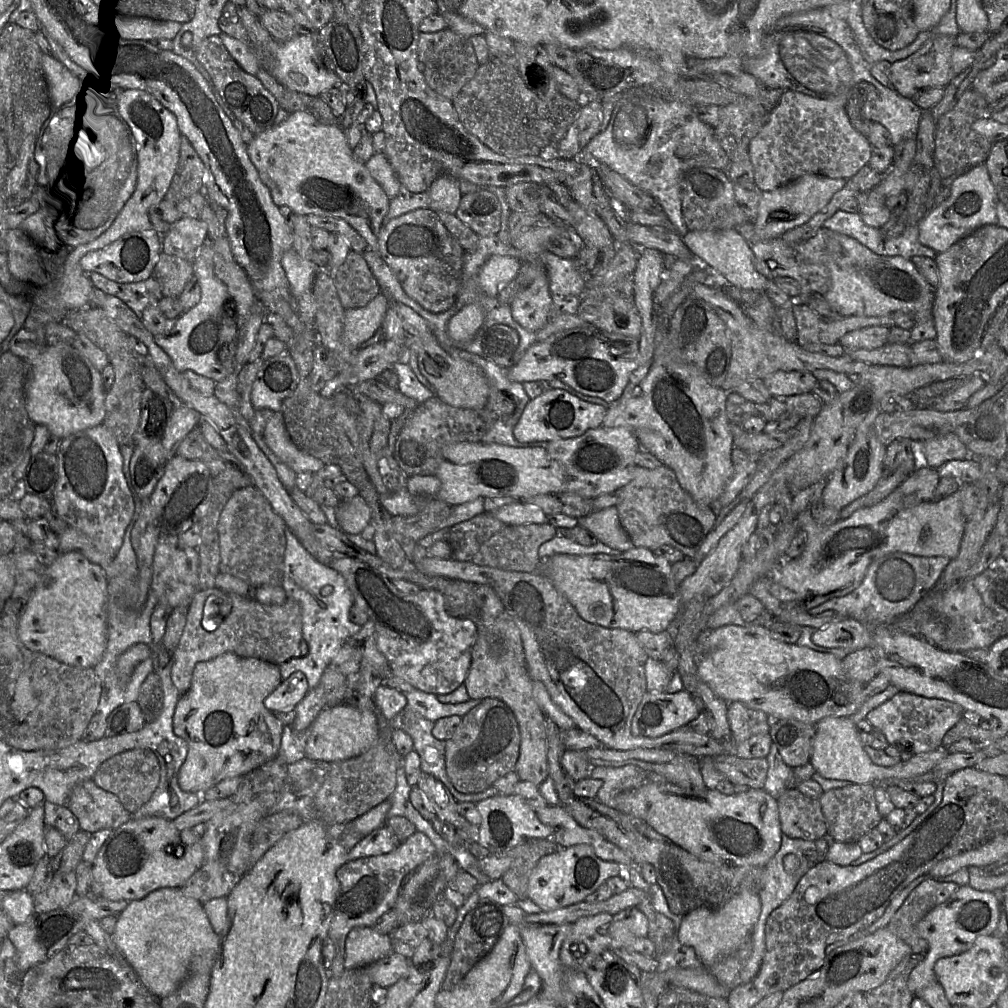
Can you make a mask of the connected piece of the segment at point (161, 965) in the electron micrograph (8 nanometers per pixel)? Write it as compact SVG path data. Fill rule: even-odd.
M179 887L160 888L142 899L130 901L119 914L111 937L117 952L136 970L143 984L158 999L172 994L181 985L197 957L212 956L216 960L220 946L220 935L214 932L203 904L186 896Z

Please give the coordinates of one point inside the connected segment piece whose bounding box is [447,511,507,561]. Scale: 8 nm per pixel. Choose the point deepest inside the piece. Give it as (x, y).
(465, 538)

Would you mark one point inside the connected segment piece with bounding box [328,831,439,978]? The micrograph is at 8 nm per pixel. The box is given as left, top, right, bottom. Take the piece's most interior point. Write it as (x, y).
(369, 887)

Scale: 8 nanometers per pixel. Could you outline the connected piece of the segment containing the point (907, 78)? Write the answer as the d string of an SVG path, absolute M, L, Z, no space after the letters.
M933 35L919 50L906 59L892 63L892 87L903 97L912 98L920 89L925 87L945 87L955 77L951 65L951 55L956 46L955 37Z

